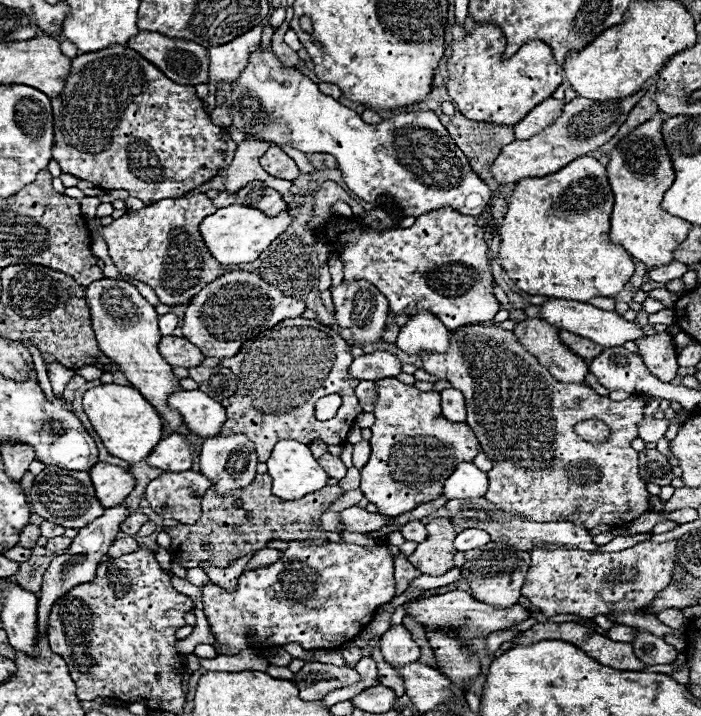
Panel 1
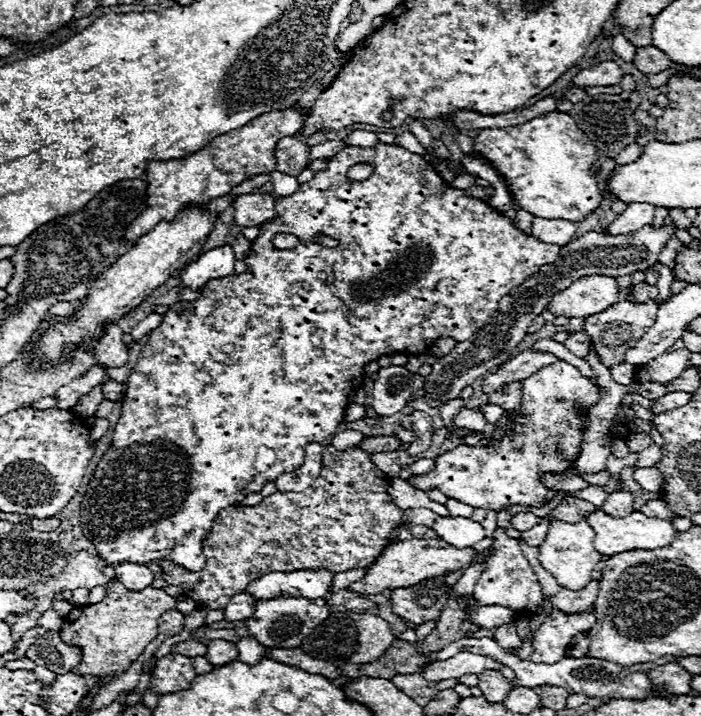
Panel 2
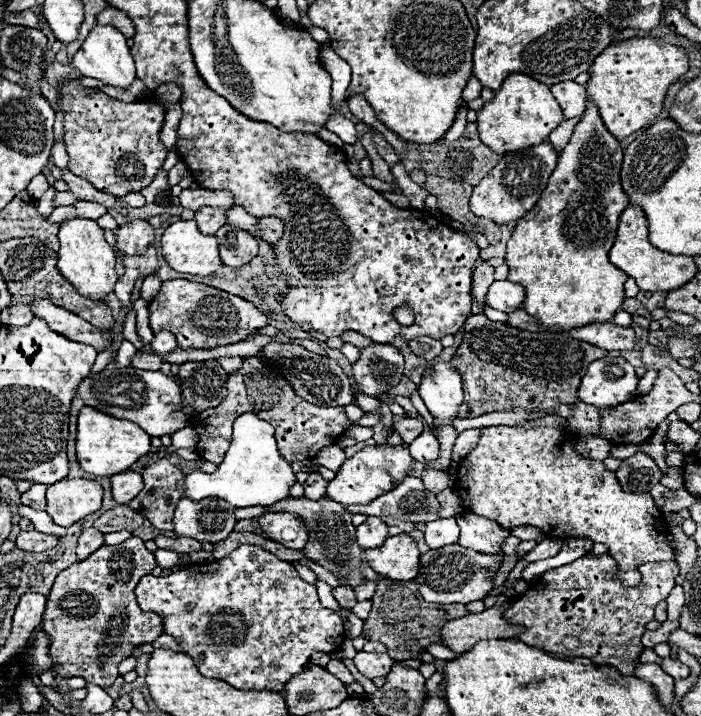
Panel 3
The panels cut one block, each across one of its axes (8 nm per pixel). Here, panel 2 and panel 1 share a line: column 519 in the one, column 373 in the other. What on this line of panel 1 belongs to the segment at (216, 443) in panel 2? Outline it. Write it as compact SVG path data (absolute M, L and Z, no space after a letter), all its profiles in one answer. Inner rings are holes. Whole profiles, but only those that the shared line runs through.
M450 206L426 212L416 218L410 228L390 228L390 230L372 230L368 224L356 218L330 218L326 222L326 244L340 254L344 262L344 280L368 280L374 284L390 302L394 314L418 314L428 310L438 316L448 330L454 330L464 324L488 322L498 312L498 300L492 288L492 272L488 264L488 244L484 240L484 230L478 226L476 218L464 216Z

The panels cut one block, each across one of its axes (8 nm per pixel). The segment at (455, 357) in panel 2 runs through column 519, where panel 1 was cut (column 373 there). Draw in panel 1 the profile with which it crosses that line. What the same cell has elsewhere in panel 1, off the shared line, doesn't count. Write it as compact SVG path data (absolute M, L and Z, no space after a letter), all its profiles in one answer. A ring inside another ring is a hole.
M354 280L354 282L342 282L340 286L334 286L332 300L336 306L336 320L340 328L348 328L352 332L352 354L362 356L366 344L374 344L382 338L382 332L386 328L388 318L388 300L380 296L380 292L366 280Z

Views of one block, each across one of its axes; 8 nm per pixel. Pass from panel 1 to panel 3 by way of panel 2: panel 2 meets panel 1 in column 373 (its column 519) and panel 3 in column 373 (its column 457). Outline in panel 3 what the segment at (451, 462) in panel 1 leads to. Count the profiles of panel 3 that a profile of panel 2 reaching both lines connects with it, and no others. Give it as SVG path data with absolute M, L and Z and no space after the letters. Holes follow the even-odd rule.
M406 444L400 446L366 446L364 450L356 452L352 458L348 458L342 468L336 472L334 480L328 482L326 496L330 500L336 500L340 504L368 504L368 500L374 500L376 496L382 496L388 492L388 488L394 488L400 478L404 478L412 470L414 458L410 456Z

